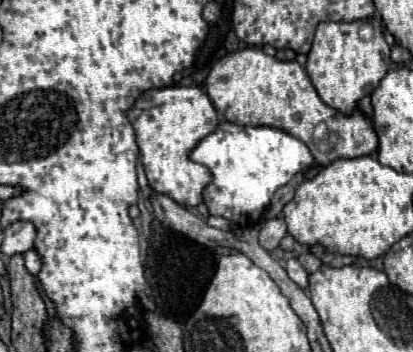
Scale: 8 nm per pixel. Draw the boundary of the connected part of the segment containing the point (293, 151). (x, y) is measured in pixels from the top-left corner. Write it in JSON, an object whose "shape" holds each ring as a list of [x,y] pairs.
{"shape":[[[229,121],[219,123],[219,127],[191,151],[191,159],[209,167],[213,175],[203,193],[209,213],[227,217],[243,229],[261,221],[263,211],[279,187],[313,165],[307,145],[297,137],[275,127],[241,127]]]}

